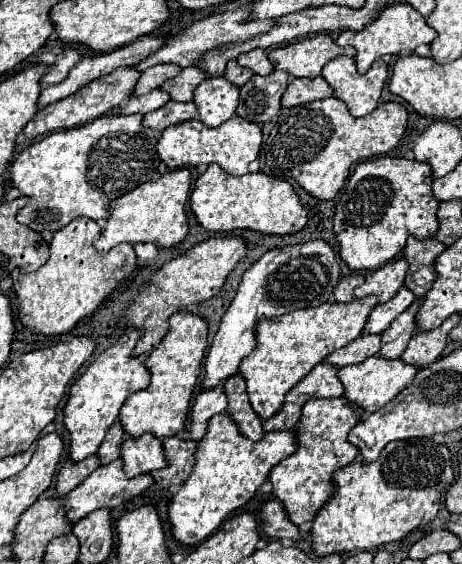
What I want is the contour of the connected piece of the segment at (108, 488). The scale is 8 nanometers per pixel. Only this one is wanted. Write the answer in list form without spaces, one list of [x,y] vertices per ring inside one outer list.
[[[121,459],[117,461],[111,461],[109,465],[101,465],[97,471],[93,471],[89,477],[87,477],[87,485],[85,481],[75,487],[67,497],[65,497],[65,509],[67,509],[67,517],[69,521],[79,521],[81,517],[89,515],[91,511],[95,509],[101,509],[101,507],[117,507],[121,505],[123,501],[129,501],[133,499],[135,495],[139,495],[143,489],[147,489],[149,485],[153,485],[155,479],[151,473],[143,473],[143,475],[137,475],[137,477],[127,477],[125,475],[125,469],[123,469],[123,463]]]

